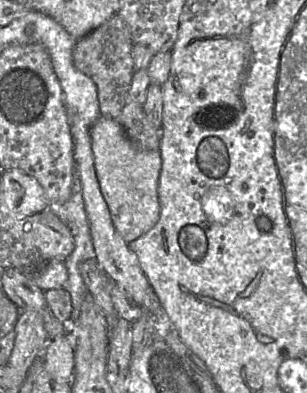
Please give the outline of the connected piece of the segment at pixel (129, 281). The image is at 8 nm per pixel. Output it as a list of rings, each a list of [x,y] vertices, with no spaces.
[[[71,116],[71,134],[74,146],[75,176],[81,183],[85,212],[96,259],[110,279],[124,289],[133,300],[151,314],[163,314],[160,300],[144,274],[136,254],[116,230],[106,201],[96,177],[94,157],[91,148],[90,126],[83,120]]]

